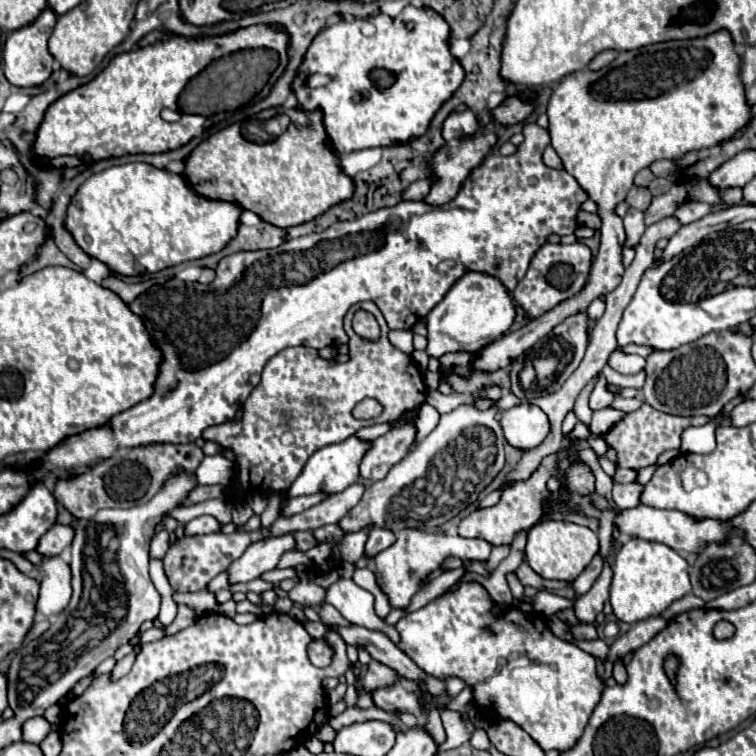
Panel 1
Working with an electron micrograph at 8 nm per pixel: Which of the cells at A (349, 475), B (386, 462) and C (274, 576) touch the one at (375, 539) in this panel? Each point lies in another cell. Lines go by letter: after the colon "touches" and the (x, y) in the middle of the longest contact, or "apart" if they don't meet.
A: apart
B: apart
C: apart

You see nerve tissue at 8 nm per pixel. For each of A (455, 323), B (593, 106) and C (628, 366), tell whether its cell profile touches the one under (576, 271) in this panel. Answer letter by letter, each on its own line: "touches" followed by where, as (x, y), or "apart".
A: touches (513, 298)
B: touches (570, 297)
C: apart

